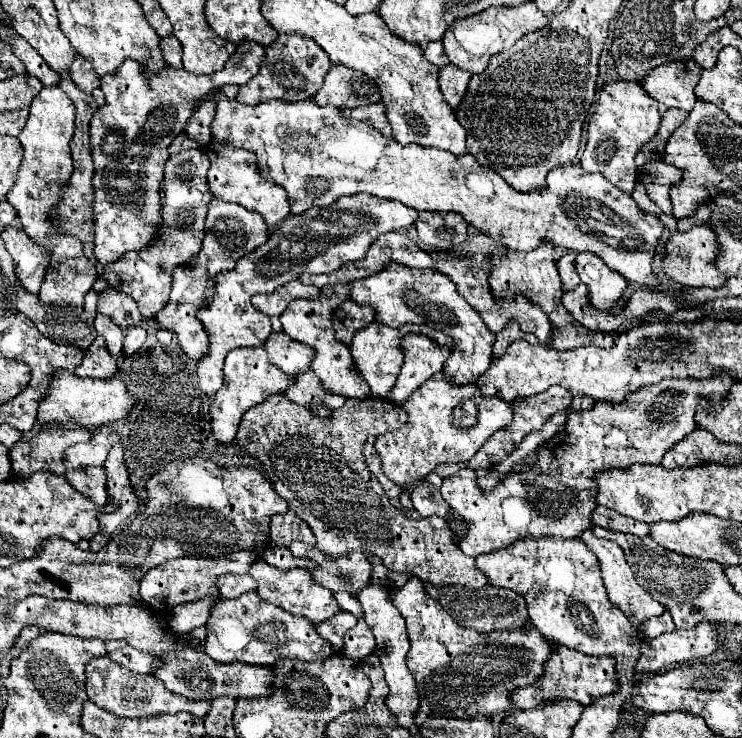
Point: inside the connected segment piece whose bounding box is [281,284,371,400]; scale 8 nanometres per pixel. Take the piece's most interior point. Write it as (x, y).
(309, 321)

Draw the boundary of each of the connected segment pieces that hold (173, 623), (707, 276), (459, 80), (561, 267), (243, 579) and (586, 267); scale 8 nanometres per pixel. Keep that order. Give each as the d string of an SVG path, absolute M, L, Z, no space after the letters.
M213 594L213 596L207 596L207 598L177 606L173 610L173 614L169 616L169 626L175 632L181 632L181 634L187 634L187 632L195 630L197 626L203 626L211 616L213 602L217 602L219 598L221 598L219 594Z
M693 226L689 232L679 234L675 232L667 244L667 256L663 258L665 272L669 278L683 286L709 286L709 288L719 288L725 284L725 274L721 274L715 268L719 244L715 240L715 232L709 226Z
M453 64L439 70L439 86L441 86L441 92L443 92L443 96L445 96L445 100L449 102L451 108L457 108L459 102L463 100L469 78L471 78L469 72L459 70Z
M567 252L557 260L557 270L559 270L559 276L563 280L565 290L571 290L571 288L579 286L581 280L579 280L579 276L575 272L575 254L573 252Z
M225 574L217 580L217 586L219 586L219 592L223 598L237 598L245 592L257 592L257 582L249 574L243 574L243 576Z
M579 254L577 256L577 272L581 280L587 284L589 300L593 308L599 310L611 310L625 294L625 288L629 286L627 280L609 270L605 264L601 264L601 270L593 270L593 262L601 262L595 254Z

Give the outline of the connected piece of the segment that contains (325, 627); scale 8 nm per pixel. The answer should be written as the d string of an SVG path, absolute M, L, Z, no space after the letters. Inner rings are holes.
M339 612L335 614L331 620L325 620L321 624L317 624L317 632L319 636L323 636L327 642L331 642L331 646L335 650L339 650L343 646L343 636L349 628L353 628L357 624L357 618L349 612Z

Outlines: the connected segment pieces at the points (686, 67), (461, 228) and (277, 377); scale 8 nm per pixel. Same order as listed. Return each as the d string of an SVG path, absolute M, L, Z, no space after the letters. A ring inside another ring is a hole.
M677 60L653 68L641 82L647 96L665 104L667 108L681 108L691 112L697 98L693 94L701 76L701 66L693 60Z
M419 212L415 222L419 238L431 246L451 246L461 244L467 238L467 222L461 214L437 214L437 212Z
M263 346L259 348L237 348L233 352L229 352L229 356L225 358L225 380L221 390L217 392L217 396L213 398L211 404L211 428L213 428L213 436L217 438L219 444L233 444L235 434L237 434L237 426L241 422L241 416L251 408L261 404L267 396L271 394L283 394L291 384L295 382L293 376L281 372L281 368L277 368Z

